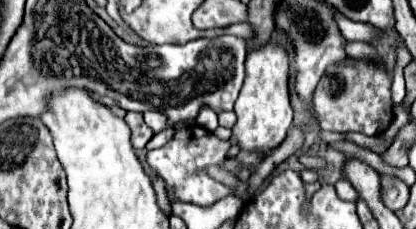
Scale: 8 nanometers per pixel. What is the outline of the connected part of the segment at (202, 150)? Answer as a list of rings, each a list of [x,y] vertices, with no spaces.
[[[185,126],[181,130],[175,130],[173,138],[165,146],[147,152],[147,164],[159,178],[163,178],[167,194],[171,194],[175,200],[197,204],[197,206],[207,206],[207,204],[211,206],[211,202],[229,196],[233,190],[211,178],[205,172],[205,168],[223,162],[229,148],[231,148],[231,140],[221,140],[213,132],[201,126],[193,126],[193,128]]]

